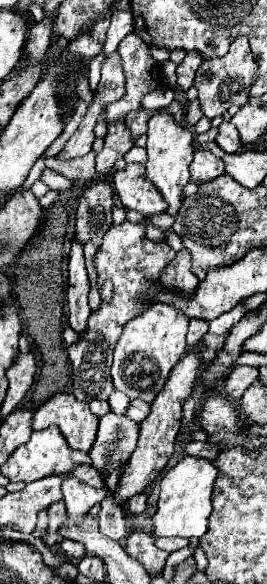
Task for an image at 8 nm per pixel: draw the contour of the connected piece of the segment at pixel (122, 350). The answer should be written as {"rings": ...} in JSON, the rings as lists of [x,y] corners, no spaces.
{"rings":[[[154,303],[148,311],[128,321],[128,325],[124,325],[118,345],[114,347],[114,387],[126,393],[130,399],[142,399],[146,403],[152,403],[186,349],[186,331],[188,317],[168,303]]]}

